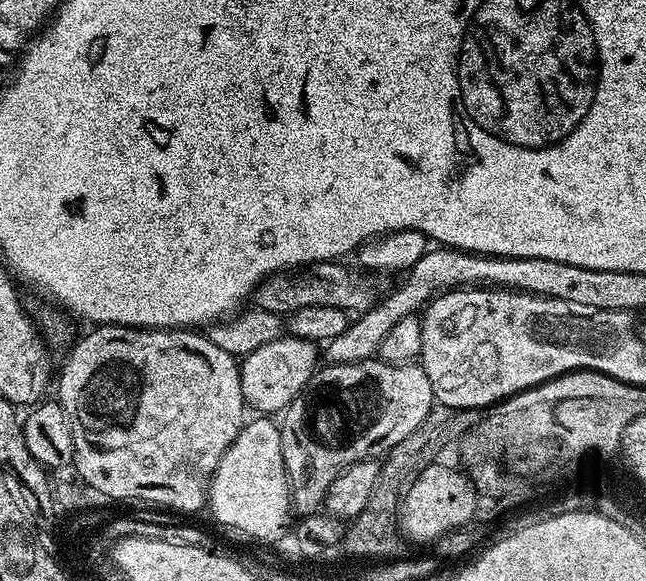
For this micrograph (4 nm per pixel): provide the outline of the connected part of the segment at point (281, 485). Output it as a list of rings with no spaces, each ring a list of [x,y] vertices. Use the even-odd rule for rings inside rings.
[[[272,418],[252,419],[245,423],[226,454],[222,454],[222,462],[218,462],[218,470],[212,475],[212,485],[208,488],[207,507],[212,508],[212,516],[218,523],[225,524],[228,528],[237,528],[256,540],[275,542],[289,527],[288,516],[293,515],[292,493],[288,487],[286,466],[282,462],[280,426]]]

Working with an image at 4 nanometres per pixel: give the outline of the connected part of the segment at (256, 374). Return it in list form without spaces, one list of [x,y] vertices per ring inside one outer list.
[[[291,334],[266,342],[239,361],[240,385],[244,403],[256,414],[280,414],[297,394],[304,391],[310,378],[318,371],[318,348],[313,341],[303,340]]]

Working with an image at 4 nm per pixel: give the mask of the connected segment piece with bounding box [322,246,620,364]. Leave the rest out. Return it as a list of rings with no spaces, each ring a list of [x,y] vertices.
[[[438,246],[429,249],[403,277],[404,282],[388,297],[377,299],[372,307],[359,313],[338,338],[327,341],[322,356],[328,364],[349,364],[371,360],[382,346],[382,338],[402,318],[419,313],[429,300],[441,292],[462,287],[493,286],[506,290],[525,291],[535,295],[558,298],[562,301],[581,303],[595,309],[620,312],[620,272],[590,271],[570,263],[554,262],[553,259],[518,259],[507,256],[490,256],[467,253],[460,249]]]

